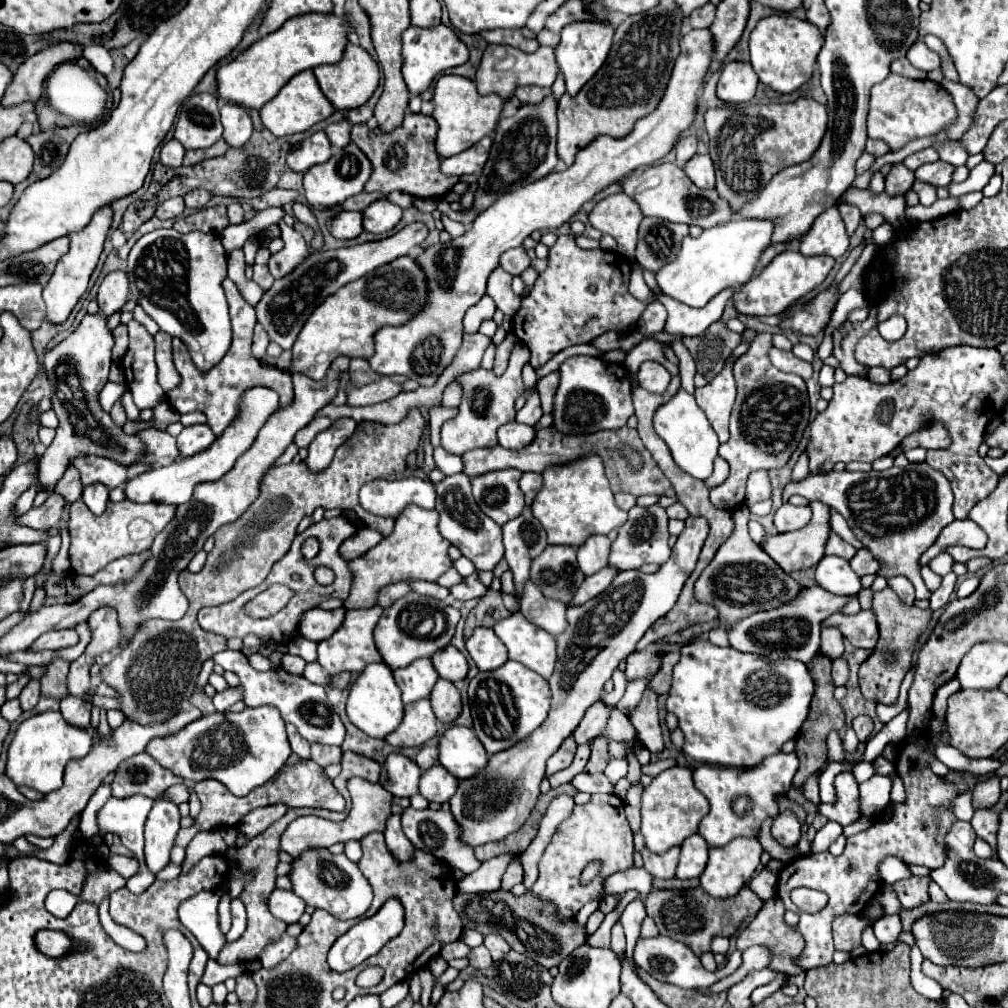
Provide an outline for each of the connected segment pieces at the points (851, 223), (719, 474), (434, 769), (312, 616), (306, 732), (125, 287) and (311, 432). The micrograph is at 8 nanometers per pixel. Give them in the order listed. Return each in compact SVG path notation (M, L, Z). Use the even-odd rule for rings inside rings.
M841 204L841 206L839 206L839 214L841 214L843 222L845 222L847 234L851 236L851 234L857 230L859 222L861 222L861 214L859 214L859 210L857 210L855 206L849 206L849 204Z
M717 456L715 458L715 470L713 470L713 474L705 480L705 486L707 488L713 488L721 484L725 478L727 478L727 474L729 474L729 464L721 458L721 456Z
M441 764L431 766L431 770L425 770L419 780L419 792L429 802L449 802L451 796L457 792L459 780L449 774Z
M311 608L303 614L303 620L299 624L299 634L303 634L313 642L321 642L341 626L343 616L345 616L345 608L337 608L337 610Z
M223 650L213 654L213 662L221 664L225 670L235 672L241 678L241 686L245 688L245 704L247 706L263 706L271 704L279 708L281 718L287 724L293 724L297 732L309 740L309 742L319 742L319 744L335 744L341 746L345 738L345 726L341 718L335 714L333 706L327 702L327 692L323 686L313 684L309 680L303 680L303 676L289 674L283 668L277 670L267 670L267 672L257 672L249 666L247 656L243 652L235 650Z
M111 272L103 278L99 292L97 292L97 302L99 302L99 312L103 316L111 316L113 312L121 310L127 302L129 296L129 280L125 272Z
M317 418L313 422L309 422L305 428L301 428L297 434L295 434L295 444L299 448L307 448L311 444L311 440L321 434L323 430L327 430L331 426L331 420L329 418Z

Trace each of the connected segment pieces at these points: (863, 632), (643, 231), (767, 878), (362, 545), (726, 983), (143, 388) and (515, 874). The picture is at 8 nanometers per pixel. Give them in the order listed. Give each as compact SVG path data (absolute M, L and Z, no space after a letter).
M861 610L855 616L845 616L841 612L831 614L829 618L825 618L821 622L823 628L839 628L841 634L845 638L849 638L849 642L857 648L873 648L877 642L877 622L875 616L871 614L871 610Z
M643 218L639 226L639 242L635 250L637 262L649 270L657 272L667 262L675 260L683 238L689 234L687 224L671 224L661 218Z
M763 868L755 878L751 878L749 888L761 898L761 900L769 900L775 896L775 886L777 886L777 876L771 874L769 868Z
M361 528L361 530L357 530L355 536L351 536L343 542L343 546L339 548L339 554L343 554L345 560L357 558L357 556L365 554L369 548L373 548L379 540L381 540L381 534L377 530Z
M751 946L743 952L743 962L739 966L739 970L735 970L731 976L711 984L707 988L709 994L717 994L717 992L723 992L723 990L729 990L733 984L741 982L749 972L753 970L763 970L763 968L769 968L767 962L771 962L771 954L767 954L767 950L763 950L763 946Z
M131 320L127 326L129 326L129 350L125 356L129 356L131 362L125 364L125 382L129 384L133 402L139 410L155 408L157 400L165 392L157 382L153 336L135 320Z
M513 862L509 864L505 876L503 876L503 882L501 882L501 890L511 890L515 884L523 882L523 866L519 862Z

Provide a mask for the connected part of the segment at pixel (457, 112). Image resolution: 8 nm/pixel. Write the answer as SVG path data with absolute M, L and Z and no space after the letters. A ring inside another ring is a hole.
M443 74L437 84L435 84L435 94L433 94L435 110L433 118L439 124L437 132L437 152L441 158L459 154L459 150L467 150L469 146L477 144L483 136L489 136L493 128L497 126L497 120L503 112L505 100L499 98L499 94L487 94L481 96L475 88L475 82L463 76L455 74Z

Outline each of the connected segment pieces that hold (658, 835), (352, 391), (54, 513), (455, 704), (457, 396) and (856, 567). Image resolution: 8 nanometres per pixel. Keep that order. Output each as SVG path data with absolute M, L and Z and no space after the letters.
M673 766L663 770L653 782L643 790L641 800L641 834L651 852L667 852L673 846L681 846L685 838L697 832L699 822L709 812L707 798L695 788L693 772L683 766Z
M383 378L379 382L373 382L361 388L347 384L347 390L349 390L349 406L369 406L397 396L401 392L401 386L393 384L389 378Z
M51 492L49 498L45 500L45 504L39 506L39 508L31 508L27 514L21 516L21 522L25 526L37 528L37 530L49 530L49 528L53 528L53 526L59 524L63 506L65 506L63 496Z
M439 680L435 684L429 700L431 700L431 706L433 706L437 720L441 720L443 724L453 724L459 718L461 696L459 696L459 690L451 682Z
M451 382L447 390L443 392L443 406L445 408L457 408L461 402L461 386L457 382Z
M865 548L857 550L857 554L849 560L849 564L851 564L851 568L853 568L853 572L855 572L857 576L875 574L875 572L879 570L879 562L877 562Z

